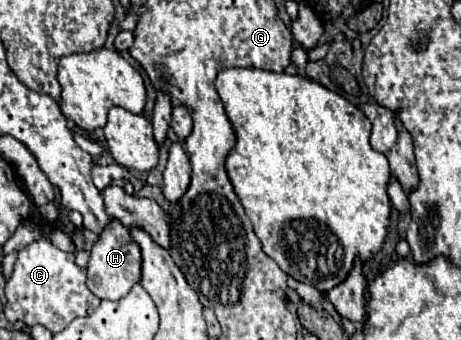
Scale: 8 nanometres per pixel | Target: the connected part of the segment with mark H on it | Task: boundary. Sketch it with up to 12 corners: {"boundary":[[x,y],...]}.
{"boundary":[[112,218],[90,250],[88,288],[120,300],[142,274],[140,246]]}

